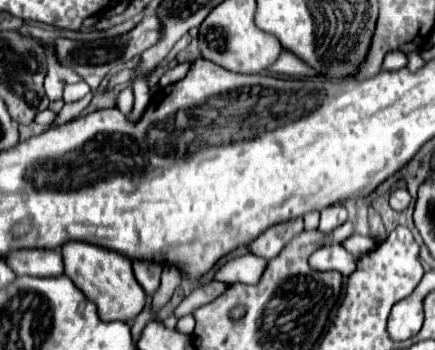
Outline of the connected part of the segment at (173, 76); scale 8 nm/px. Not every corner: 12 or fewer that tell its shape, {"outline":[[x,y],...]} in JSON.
{"outline":[[180,63],[166,71],[160,87],[180,81],[186,75],[190,63]]}

